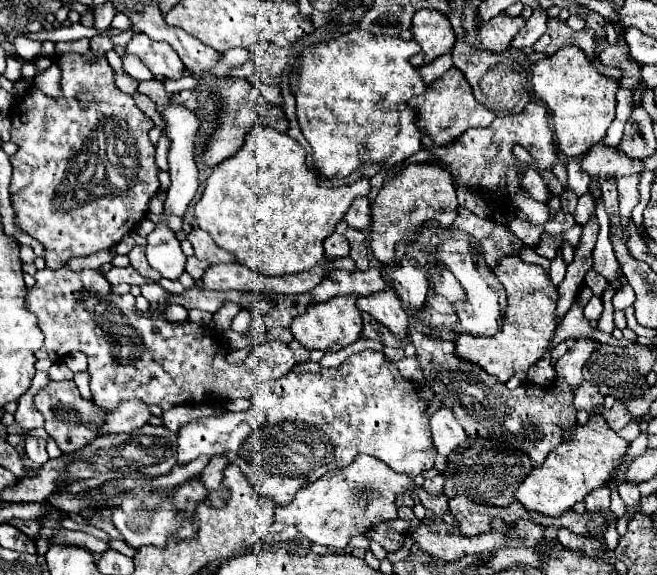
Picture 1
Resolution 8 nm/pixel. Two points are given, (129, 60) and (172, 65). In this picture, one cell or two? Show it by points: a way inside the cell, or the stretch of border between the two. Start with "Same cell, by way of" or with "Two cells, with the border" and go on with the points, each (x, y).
Two cells, with the border (127, 51), (130, 54), (133, 54), (134, 56), (140, 58), (140, 60), (150, 69), (150, 72), (152, 72), (152, 74), (156, 76), (156, 79)

